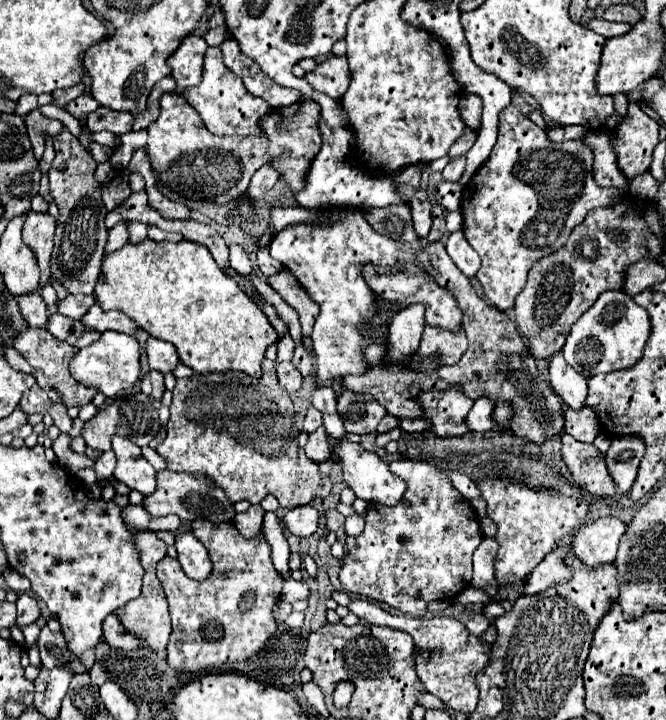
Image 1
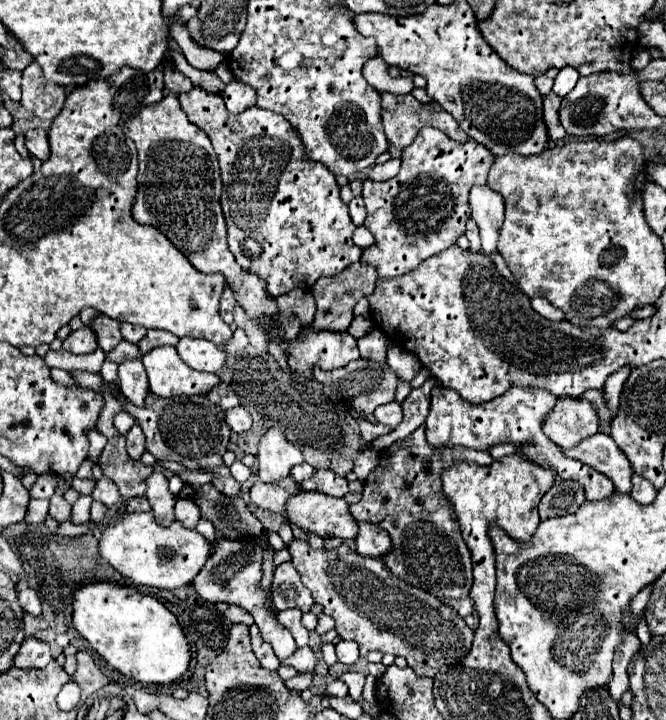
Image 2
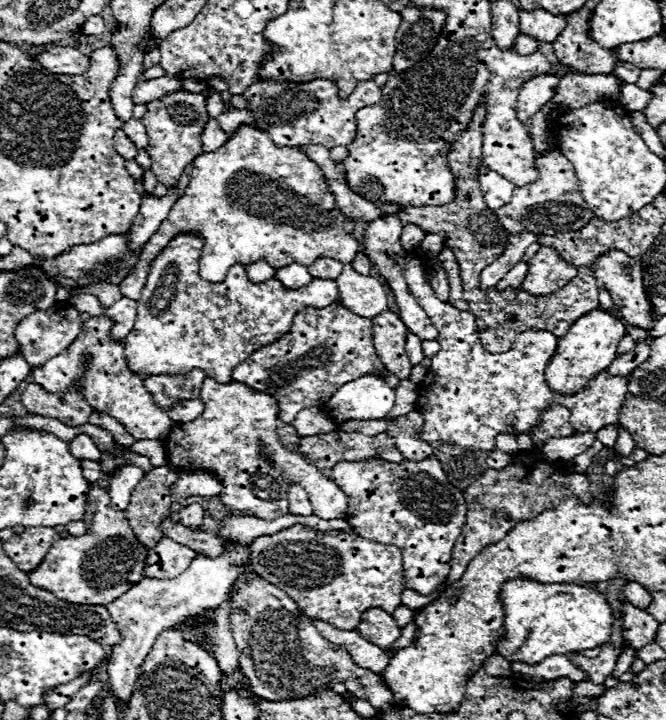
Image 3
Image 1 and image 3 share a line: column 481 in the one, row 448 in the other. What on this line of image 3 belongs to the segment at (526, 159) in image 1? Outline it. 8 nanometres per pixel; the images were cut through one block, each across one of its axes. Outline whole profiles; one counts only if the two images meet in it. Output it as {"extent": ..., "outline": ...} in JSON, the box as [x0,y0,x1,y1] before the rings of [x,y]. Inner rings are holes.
{"extent":[162,378,348,520],"outline":[[[206,378],[202,384],[202,392],[200,392],[200,400],[204,402],[204,414],[192,422],[184,422],[184,424],[176,424],[168,436],[162,440],[166,450],[168,450],[168,458],[170,458],[170,466],[180,468],[180,470],[204,470],[204,472],[212,472],[214,476],[220,478],[220,482],[224,484],[224,492],[220,494],[222,502],[226,506],[230,506],[232,510],[248,510],[250,514],[264,518],[264,520],[272,520],[272,518],[280,518],[280,514],[288,514],[288,498],[286,492],[288,486],[292,482],[302,484],[303,488],[308,490],[310,494],[310,502],[314,506],[314,514],[324,518],[324,520],[344,519],[348,506],[348,498],[332,480],[324,478],[322,473],[308,460],[304,460],[304,456],[300,454],[292,454],[288,450],[284,450],[278,442],[276,436],[276,428],[278,428],[278,400],[272,398],[270,394],[260,394],[256,390],[252,390],[250,386],[244,386],[240,382],[232,382],[232,384],[218,384],[212,378]],[[258,444],[264,444],[268,448],[268,454],[274,462],[276,468],[270,468],[268,462],[264,462],[258,456]]]}

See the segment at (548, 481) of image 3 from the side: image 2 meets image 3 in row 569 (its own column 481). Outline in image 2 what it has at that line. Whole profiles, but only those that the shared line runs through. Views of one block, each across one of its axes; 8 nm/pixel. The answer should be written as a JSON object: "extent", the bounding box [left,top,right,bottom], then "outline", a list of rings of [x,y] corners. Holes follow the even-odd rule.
{"extent":[350,426,492,618],"outline":[[[420,426],[408,438],[394,442],[390,448],[380,452],[380,464],[366,478],[362,500],[350,506],[350,514],[354,520],[378,524],[390,534],[392,550],[382,556],[382,560],[398,578],[424,588],[466,618],[474,610],[468,596],[472,586],[472,560],[456,522],[456,512],[442,492],[440,478],[444,470],[460,460],[480,466],[492,464],[492,456],[482,450],[432,448],[424,438],[424,428]]]}

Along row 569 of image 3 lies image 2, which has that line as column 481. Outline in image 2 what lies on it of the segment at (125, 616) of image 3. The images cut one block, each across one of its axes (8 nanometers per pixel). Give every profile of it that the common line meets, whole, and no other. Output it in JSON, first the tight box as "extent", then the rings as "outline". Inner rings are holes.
{"extent":[470,186,504,256],"outline":[[[476,186],[470,192],[472,220],[476,220],[482,236],[482,252],[492,256],[496,254],[498,234],[504,224],[504,200],[492,192],[488,186]]]}

